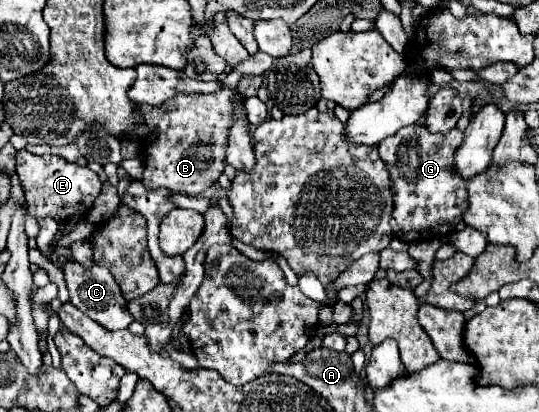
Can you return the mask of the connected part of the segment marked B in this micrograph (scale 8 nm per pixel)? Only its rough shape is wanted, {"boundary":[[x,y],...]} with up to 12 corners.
{"boundary":[[237,88],[139,106],[141,182],[189,196],[225,168]]}

